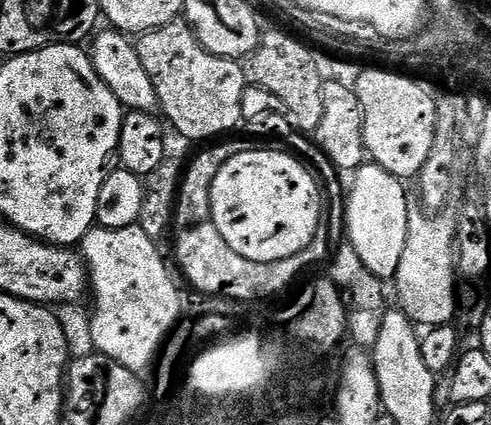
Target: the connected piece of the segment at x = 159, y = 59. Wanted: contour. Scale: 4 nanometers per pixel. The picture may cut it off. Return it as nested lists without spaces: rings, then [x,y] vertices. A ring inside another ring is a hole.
[[[183,18],[175,19],[173,23],[167,23],[165,27],[159,27],[153,31],[145,31],[143,35],[139,36],[135,40],[136,52],[138,57],[142,61],[142,69],[146,69],[146,73],[150,75],[150,81],[154,85],[154,93],[158,97],[160,102],[159,110],[164,111],[163,118],[167,120],[170,124],[172,122],[172,127],[181,135],[184,139],[208,139],[204,141],[212,141],[217,137],[227,136],[229,133],[235,132],[232,131],[235,129],[239,123],[242,123],[244,119],[244,114],[242,113],[242,97],[244,96],[244,89],[246,86],[246,71],[243,66],[237,60],[234,59],[223,59],[218,57],[214,53],[210,53],[200,42],[196,40],[196,34],[193,33],[192,28],[188,26],[187,22]]]

